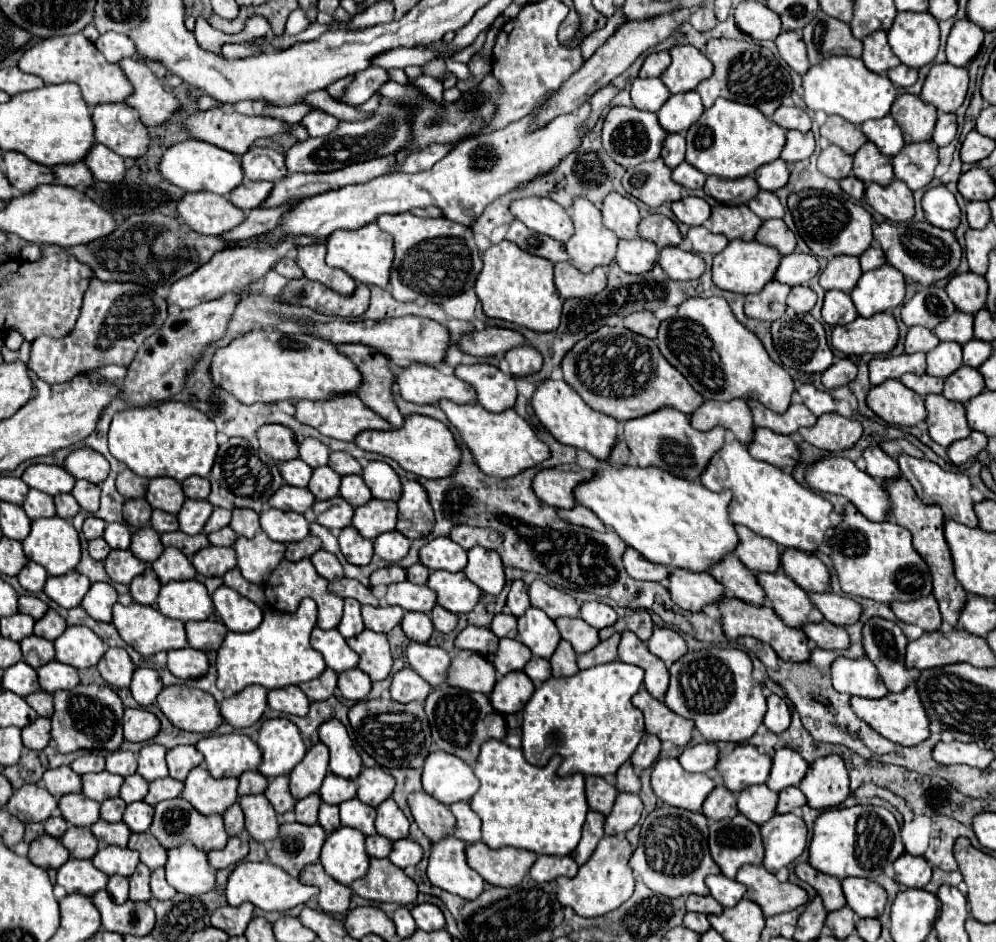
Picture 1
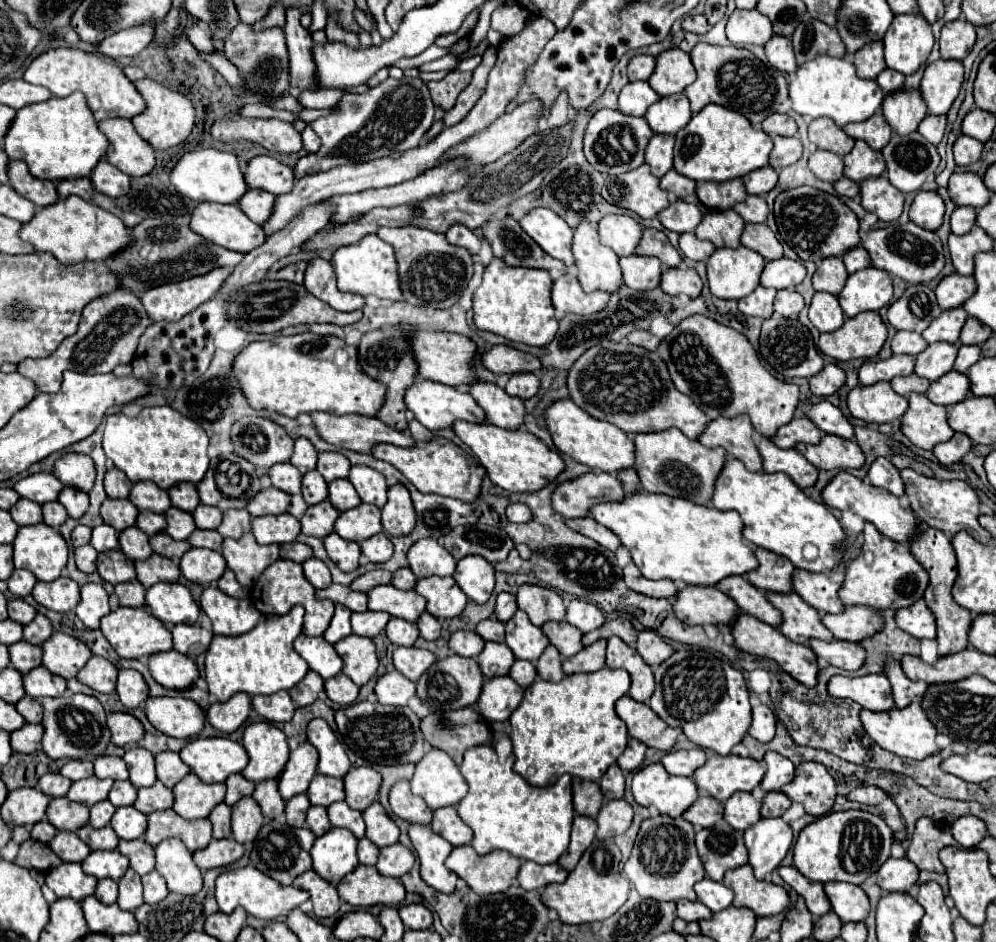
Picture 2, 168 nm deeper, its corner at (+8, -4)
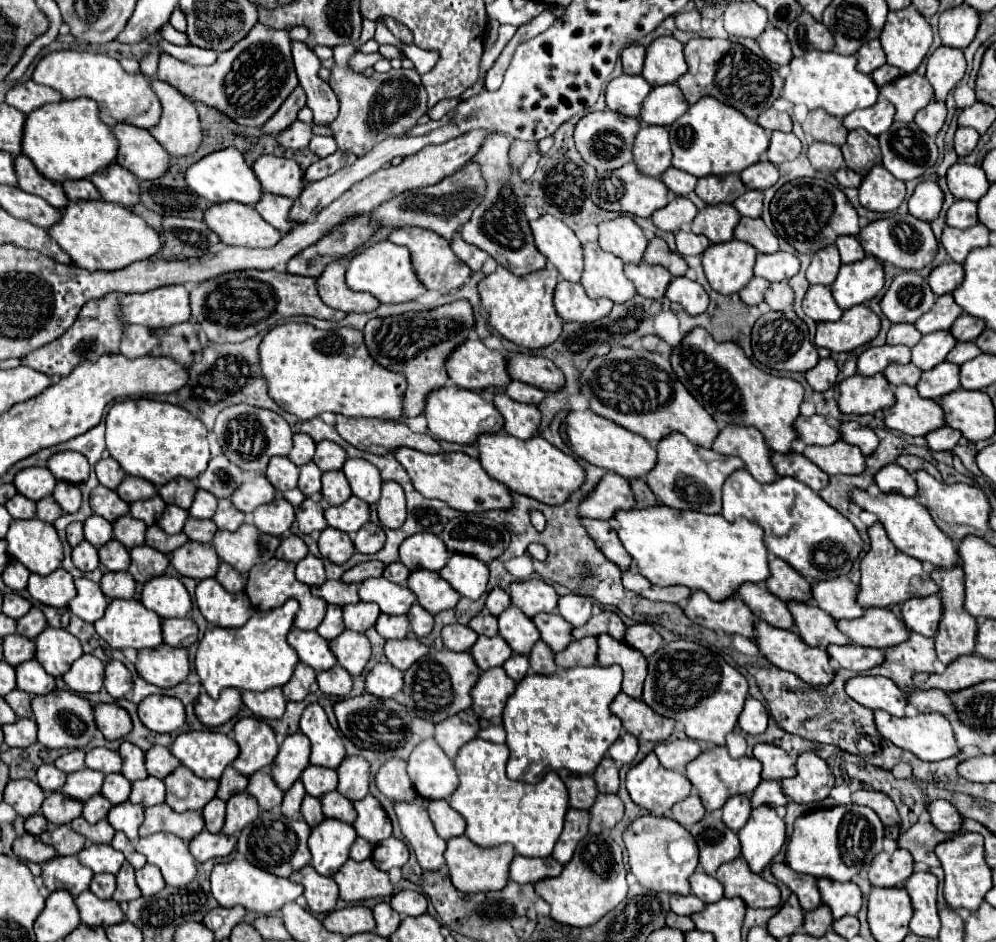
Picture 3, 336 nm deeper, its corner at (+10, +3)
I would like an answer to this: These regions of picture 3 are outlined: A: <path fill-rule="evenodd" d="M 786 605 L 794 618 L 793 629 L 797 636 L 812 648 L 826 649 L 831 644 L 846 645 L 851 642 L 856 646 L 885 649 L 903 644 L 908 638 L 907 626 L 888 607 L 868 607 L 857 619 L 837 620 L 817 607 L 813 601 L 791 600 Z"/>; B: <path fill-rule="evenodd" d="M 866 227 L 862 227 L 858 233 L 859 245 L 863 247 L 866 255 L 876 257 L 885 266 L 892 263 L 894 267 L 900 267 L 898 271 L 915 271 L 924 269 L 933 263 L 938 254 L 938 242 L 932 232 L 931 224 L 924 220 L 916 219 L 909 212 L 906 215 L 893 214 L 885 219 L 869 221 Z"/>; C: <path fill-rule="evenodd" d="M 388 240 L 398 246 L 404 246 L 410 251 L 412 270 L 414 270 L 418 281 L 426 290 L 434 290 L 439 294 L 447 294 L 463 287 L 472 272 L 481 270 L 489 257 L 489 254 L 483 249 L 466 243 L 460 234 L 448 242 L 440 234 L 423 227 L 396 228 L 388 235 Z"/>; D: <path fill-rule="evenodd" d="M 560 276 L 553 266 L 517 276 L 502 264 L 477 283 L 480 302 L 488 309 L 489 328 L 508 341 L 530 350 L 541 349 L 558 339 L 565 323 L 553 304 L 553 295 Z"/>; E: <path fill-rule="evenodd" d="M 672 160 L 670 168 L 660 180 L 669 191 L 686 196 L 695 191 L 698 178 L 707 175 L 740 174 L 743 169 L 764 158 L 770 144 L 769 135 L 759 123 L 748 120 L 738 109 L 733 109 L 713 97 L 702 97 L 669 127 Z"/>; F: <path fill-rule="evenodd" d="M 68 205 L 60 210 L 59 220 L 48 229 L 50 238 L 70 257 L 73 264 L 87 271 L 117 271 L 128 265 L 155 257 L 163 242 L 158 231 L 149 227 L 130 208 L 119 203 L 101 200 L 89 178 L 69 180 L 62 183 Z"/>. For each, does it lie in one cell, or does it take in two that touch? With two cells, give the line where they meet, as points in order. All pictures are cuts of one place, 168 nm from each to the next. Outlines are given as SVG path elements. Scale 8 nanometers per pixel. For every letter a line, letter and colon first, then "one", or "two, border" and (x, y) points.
A: two, border (837, 620), (835, 625), (851, 641)
B: one
C: two, border (449, 242), (451, 250), (472, 271)
D: one
E: two, border (671, 166), (693, 174), (697, 178)
F: two, border (100, 200), (81, 199), (69, 202)

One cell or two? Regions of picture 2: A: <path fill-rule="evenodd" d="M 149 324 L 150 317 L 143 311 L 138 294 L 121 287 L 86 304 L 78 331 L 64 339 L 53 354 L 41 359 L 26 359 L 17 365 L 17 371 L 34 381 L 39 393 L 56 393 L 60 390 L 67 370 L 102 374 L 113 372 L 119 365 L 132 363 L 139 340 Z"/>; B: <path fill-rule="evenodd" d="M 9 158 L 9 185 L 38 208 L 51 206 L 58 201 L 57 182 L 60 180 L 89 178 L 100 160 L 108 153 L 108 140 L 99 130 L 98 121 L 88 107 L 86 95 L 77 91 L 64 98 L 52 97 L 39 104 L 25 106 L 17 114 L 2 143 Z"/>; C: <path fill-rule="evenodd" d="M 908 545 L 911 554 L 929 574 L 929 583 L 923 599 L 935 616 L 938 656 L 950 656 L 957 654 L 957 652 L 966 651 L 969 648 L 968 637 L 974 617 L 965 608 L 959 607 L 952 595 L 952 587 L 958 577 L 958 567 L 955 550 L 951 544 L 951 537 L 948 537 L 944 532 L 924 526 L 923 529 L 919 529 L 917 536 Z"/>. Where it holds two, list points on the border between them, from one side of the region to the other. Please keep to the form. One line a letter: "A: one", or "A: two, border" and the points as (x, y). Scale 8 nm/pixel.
A: one
B: two, border (9, 161), (21, 160), (35, 177), (51, 180), (55, 184)
C: one

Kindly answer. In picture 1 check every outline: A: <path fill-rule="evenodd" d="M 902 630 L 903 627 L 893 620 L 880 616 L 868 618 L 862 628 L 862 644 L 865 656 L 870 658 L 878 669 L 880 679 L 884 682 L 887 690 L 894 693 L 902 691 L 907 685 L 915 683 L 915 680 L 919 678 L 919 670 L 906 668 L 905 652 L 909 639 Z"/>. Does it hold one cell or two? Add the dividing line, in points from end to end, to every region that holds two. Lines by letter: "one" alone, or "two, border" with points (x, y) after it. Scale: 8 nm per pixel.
A: one

